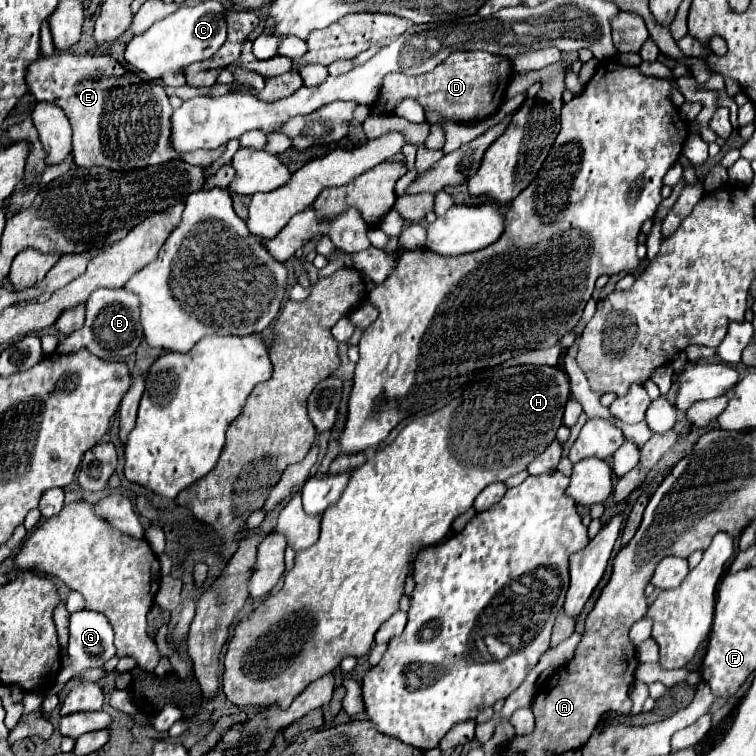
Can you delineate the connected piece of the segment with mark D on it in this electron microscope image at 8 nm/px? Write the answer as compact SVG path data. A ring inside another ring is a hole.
M452 52L440 66L436 66L428 74L420 76L406 76L400 72L386 74L384 86L388 96L398 96L400 100L410 96L420 102L424 108L440 112L442 116L454 122L478 122L494 114L500 102L504 100L506 86L512 76L512 66L508 58L498 58L498 54L486 52ZM494 88L496 88L496 108L494 108Z

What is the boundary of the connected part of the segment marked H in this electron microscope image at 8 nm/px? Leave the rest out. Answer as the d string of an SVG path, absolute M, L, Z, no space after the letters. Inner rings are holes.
M514 366L514 368L506 368L502 372L498 372L498 386L490 388L484 394L478 394L476 398L456 398L454 402L450 402L448 406L444 406L442 410L428 414L424 418L416 418L412 420L398 436L392 444L388 444L386 448L378 450L372 458L368 458L368 462L364 466L360 466L358 470L352 472L352 478L348 482L348 486L344 488L344 494L338 498L338 502L334 506L330 506L322 518L322 532L320 532L320 540L310 546L308 550L300 550L296 554L296 564L294 568L286 574L286 582L282 586L282 590L274 596L268 596L266 600L260 602L260 606L244 616L234 632L234 638L228 642L228 650L226 650L226 662L224 662L224 676L222 676L222 690L226 694L226 698L236 704L236 706L280 706L282 710L286 710L294 698L298 694L302 694L302 690L306 690L306 686L312 680L322 678L324 674L330 674L346 656L364 656L368 654L372 642L374 642L374 634L380 628L380 624L390 618L390 614L394 614L400 606L400 598L404 594L404 580L408 576L410 564L414 560L414 554L420 552L422 548L428 548L432 544L438 544L440 540L444 540L450 532L452 520L466 512L472 504L474 498L492 482L504 482L508 476L526 470L526 466L538 456L542 454L542 450L546 450L546 446L556 438L556 430L562 424L562 414L564 414L564 404L568 402L570 396L570 384L566 374L560 368L550 368L550 366Z

